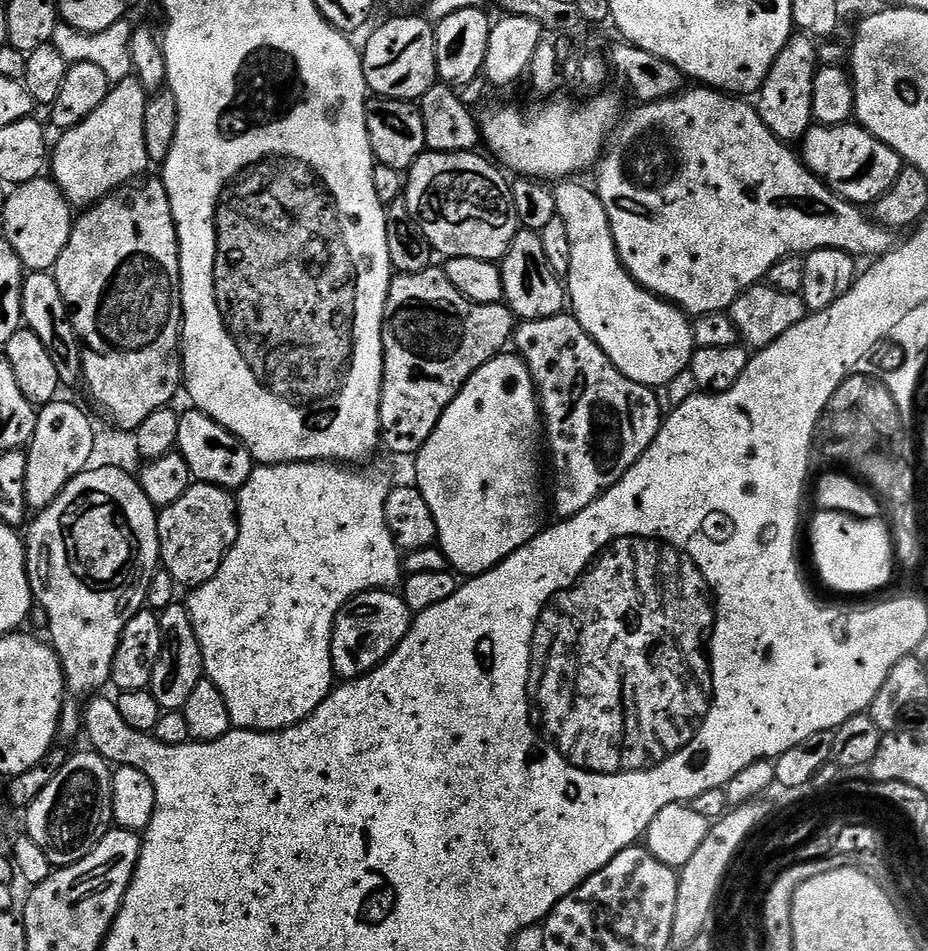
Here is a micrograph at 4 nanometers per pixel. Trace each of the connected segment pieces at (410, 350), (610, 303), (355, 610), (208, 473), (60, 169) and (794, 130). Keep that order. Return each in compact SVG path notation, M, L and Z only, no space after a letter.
M433 266L422 270L418 274L396 274L393 275L392 285L388 291L388 301L384 307L384 321L382 322L382 346L384 347L384 377L382 378L382 398L380 399L380 438L383 447L389 448L396 456L415 457L420 451L420 447L434 434L442 414L454 402L454 398L462 390L462 386L484 365L487 360L492 360L497 354L503 353L504 348L509 347L510 341L514 336L514 317L512 309L507 304L475 304L473 300L468 300L456 289L446 278L443 267Z
M575 179L561 180L555 185L556 214L566 222L570 237L570 270L566 277L566 300L571 315L590 334L592 341L610 358L610 362L626 378L647 388L660 390L667 386L678 374L689 371L694 345L692 325L689 317L674 304L661 300L653 292L648 292L624 269L618 250L614 246L614 234L606 218L606 206L591 187L583 188Z
M392 590L363 592L340 607L340 612L332 624L332 670L341 681L356 680L359 676L374 671L399 646L402 638L406 638L414 616L409 612L403 595L396 593L395 596L394 593Z
M188 410L181 415L176 448L186 462L193 481L201 484L238 490L248 481L254 467L250 450L246 450L244 443L204 412Z
M136 78L113 84L109 87L108 96L102 102L102 106L98 106L98 110L94 110L90 118L86 118L78 126L67 129L57 144L55 141L50 152L50 176L73 209L87 210L92 205L99 204L117 188L123 188L124 185L133 183L147 173L144 171L150 168L150 161L146 154L146 130L142 130L142 122L146 120L149 99L150 96Z
M793 34L786 42L782 54L778 54L770 74L764 79L764 85L759 90L758 111L762 122L766 122L770 134L774 134L779 140L803 141L804 135L813 127L814 78L818 67L816 50L817 45L813 37Z

